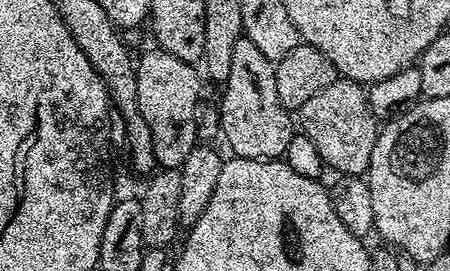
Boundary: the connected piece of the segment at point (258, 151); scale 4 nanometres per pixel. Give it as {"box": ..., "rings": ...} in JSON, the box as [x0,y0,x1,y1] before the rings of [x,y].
{"box":[219,36,292,160],"rings":[[[245,36],[233,44],[233,65],[229,67],[229,80],[222,87],[223,103],[219,106],[219,122],[223,125],[223,138],[230,153],[237,158],[279,160],[286,155],[291,127],[292,111],[287,110],[277,96],[275,63]]]}

